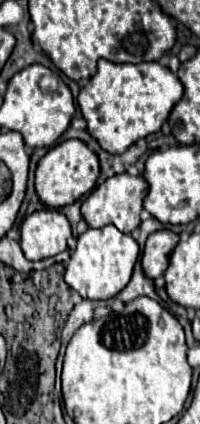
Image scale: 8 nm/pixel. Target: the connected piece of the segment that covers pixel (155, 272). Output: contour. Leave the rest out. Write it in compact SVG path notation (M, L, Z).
M171 230L153 232L147 238L147 244L145 244L145 250L141 256L141 268L147 278L155 280L165 274L165 270L169 266L171 250L177 246L177 242L179 242L179 236Z

